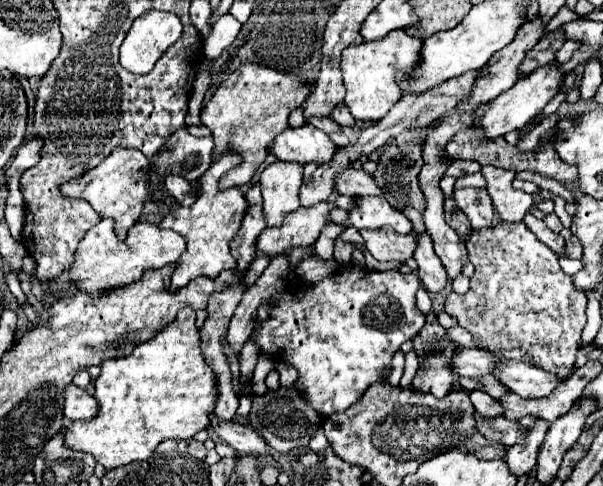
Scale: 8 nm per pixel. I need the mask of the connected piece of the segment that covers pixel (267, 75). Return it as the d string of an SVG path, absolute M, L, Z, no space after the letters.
M245 64L215 90L207 106L201 110L201 124L213 134L213 156L219 160L225 152L237 152L241 162L221 176L221 188L249 184L255 170L267 156L267 146L287 128L289 114L299 108L311 94L311 86L303 84L295 74L285 74L257 64Z

